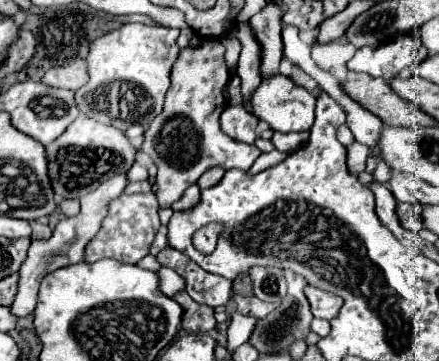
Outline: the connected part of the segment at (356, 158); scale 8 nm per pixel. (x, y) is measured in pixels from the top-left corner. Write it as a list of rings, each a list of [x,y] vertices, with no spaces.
[[[352,143],[348,145],[348,169],[352,175],[358,175],[360,171],[364,171],[364,165],[366,165],[366,157],[368,157],[370,149],[362,143]]]

